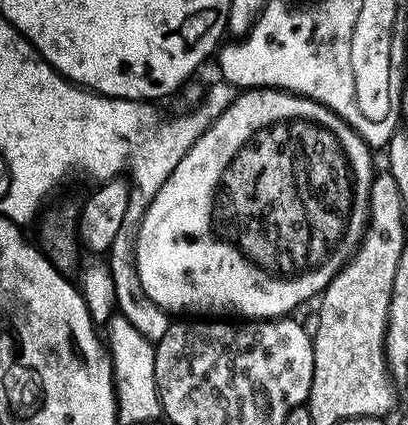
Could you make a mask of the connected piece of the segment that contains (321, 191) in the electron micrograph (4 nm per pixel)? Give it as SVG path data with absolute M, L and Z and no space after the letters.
M249 88L238 93L234 102L205 129L203 136L195 140L187 156L183 156L183 160L179 160L179 164L175 164L175 168L164 175L158 185L158 194L139 224L138 238L134 240L134 264L143 291L147 292L155 304L177 316L205 316L208 310L214 310L217 316L233 315L241 320L292 315L296 306L311 301L313 297L314 301L325 293L331 280L341 271L342 265L352 258L361 245L365 227L369 225L369 197L375 173L373 154L370 146L334 110L304 98L302 94L290 94L287 90L272 88Z

